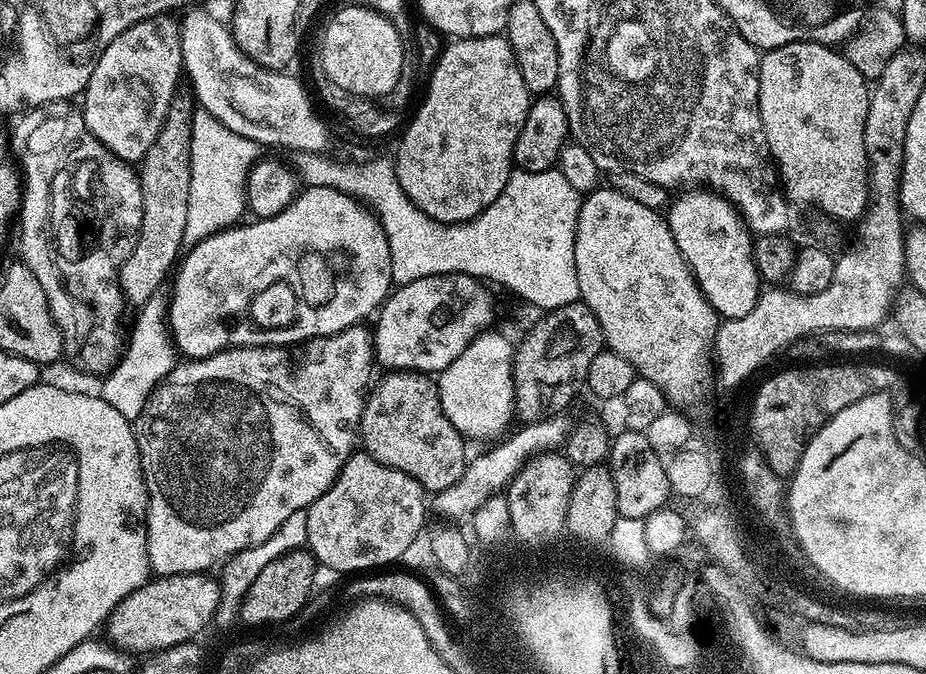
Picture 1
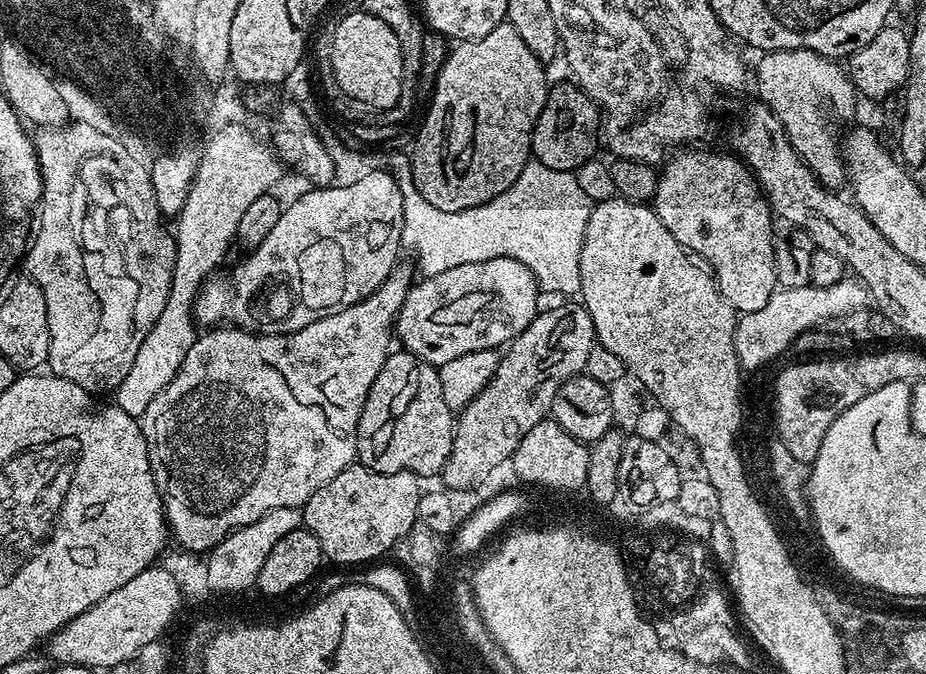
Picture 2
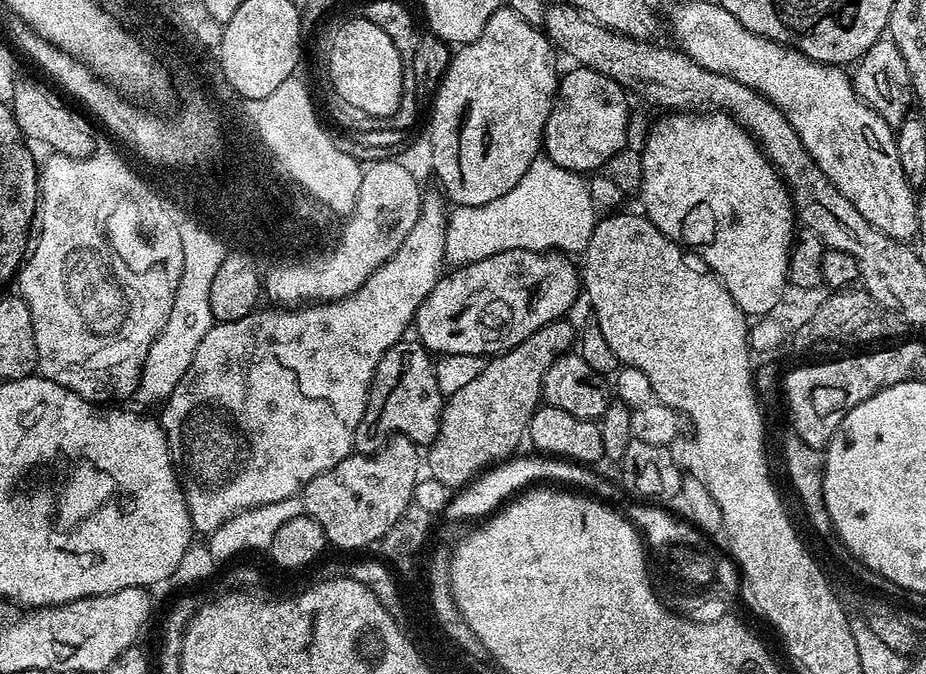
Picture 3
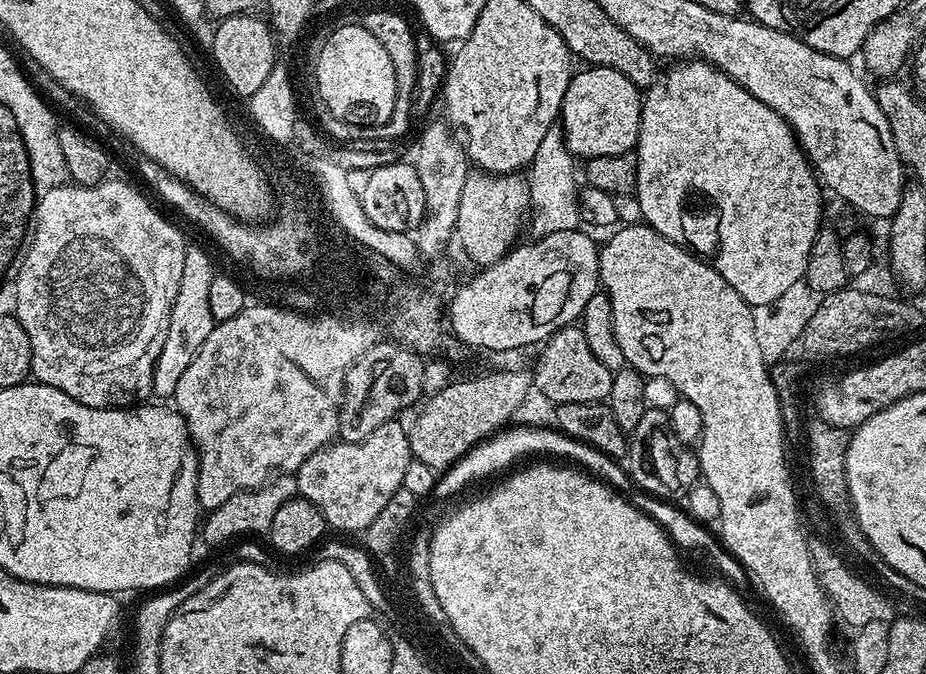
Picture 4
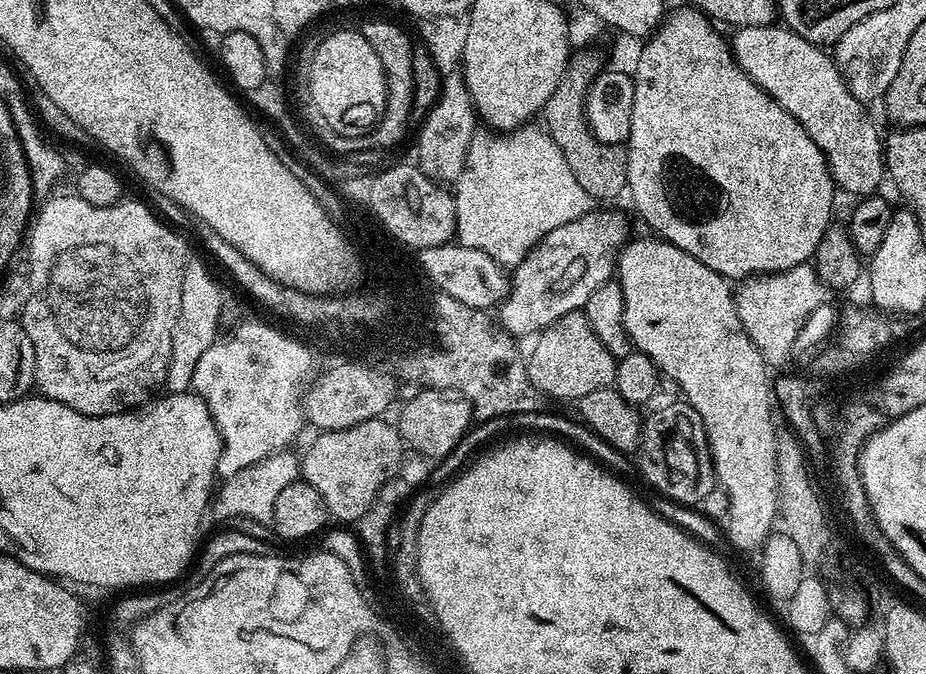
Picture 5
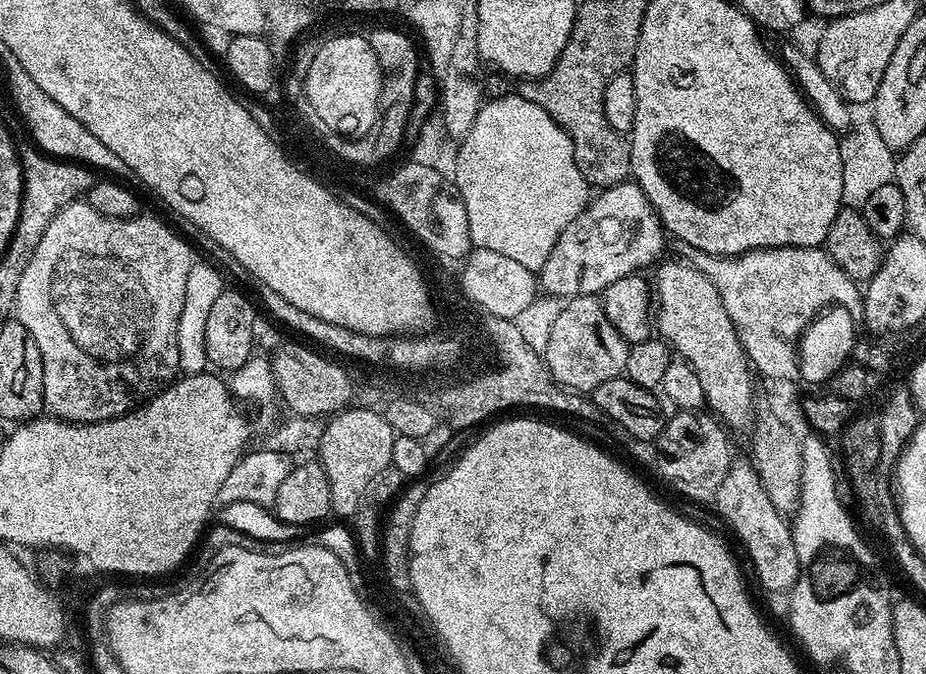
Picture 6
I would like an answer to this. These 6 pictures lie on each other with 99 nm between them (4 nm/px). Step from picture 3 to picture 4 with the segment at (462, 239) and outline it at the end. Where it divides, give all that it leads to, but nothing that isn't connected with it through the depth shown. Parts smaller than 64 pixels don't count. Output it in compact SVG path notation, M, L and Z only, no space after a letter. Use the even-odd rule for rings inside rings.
M559 127L546 130L546 138L538 145L538 154L534 154L526 172L528 203L530 205L530 224L532 236L549 236L558 230L577 230L581 227L580 200L578 197L578 164L567 146L564 134Z

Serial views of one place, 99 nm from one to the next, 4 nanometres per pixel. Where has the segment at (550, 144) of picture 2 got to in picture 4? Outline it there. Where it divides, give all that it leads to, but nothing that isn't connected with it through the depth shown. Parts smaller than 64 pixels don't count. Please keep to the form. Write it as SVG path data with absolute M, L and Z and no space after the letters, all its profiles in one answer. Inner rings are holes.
M613 68L581 69L573 75L562 98L558 124L564 134L564 145L573 157L584 162L633 151L640 133L641 89L626 74Z

